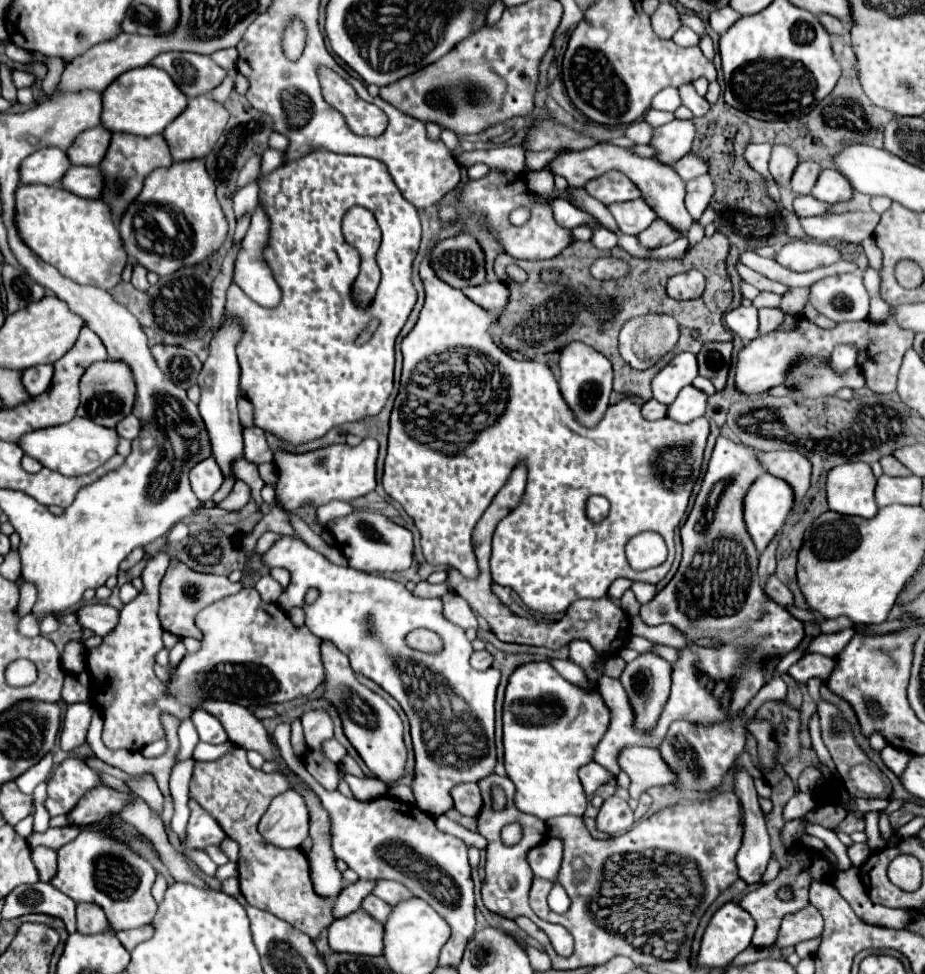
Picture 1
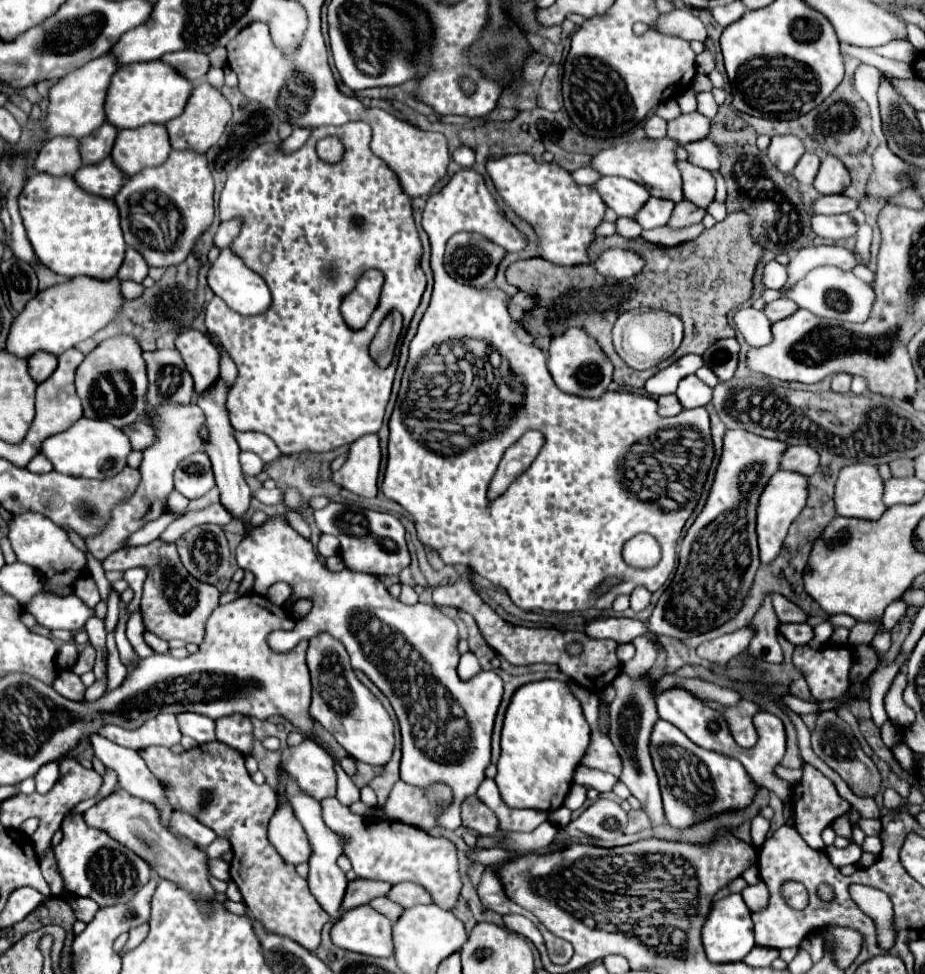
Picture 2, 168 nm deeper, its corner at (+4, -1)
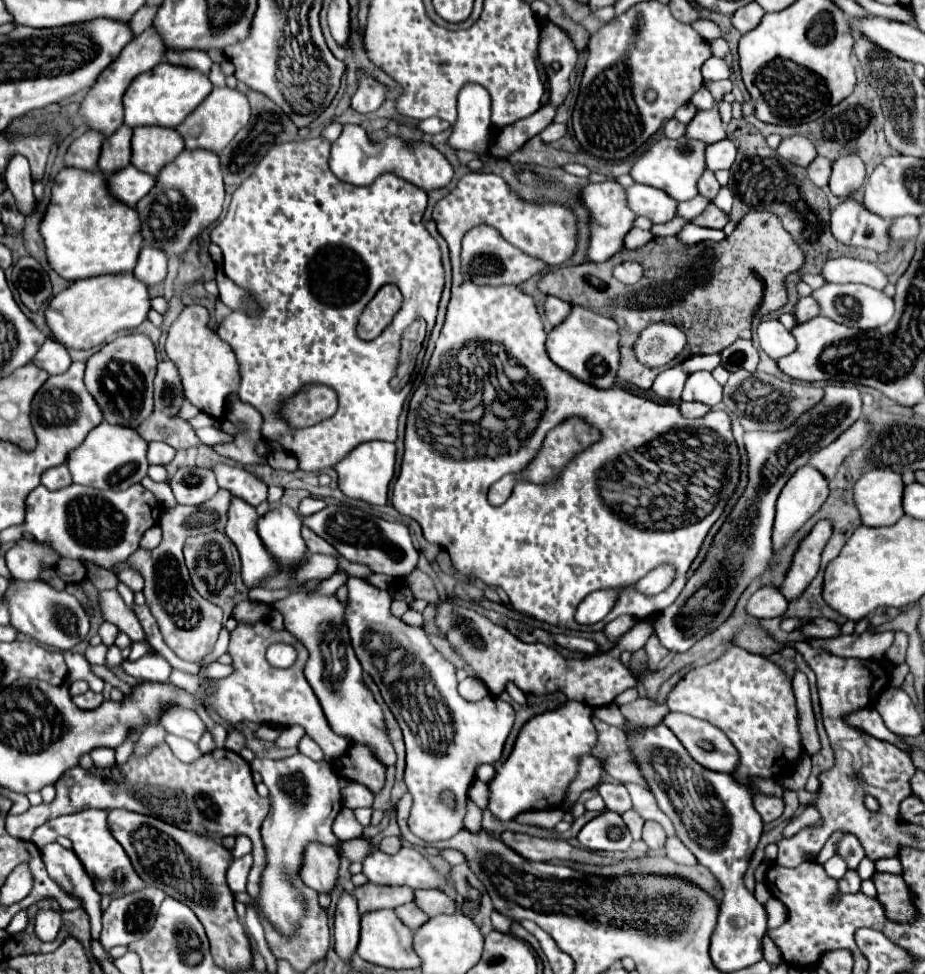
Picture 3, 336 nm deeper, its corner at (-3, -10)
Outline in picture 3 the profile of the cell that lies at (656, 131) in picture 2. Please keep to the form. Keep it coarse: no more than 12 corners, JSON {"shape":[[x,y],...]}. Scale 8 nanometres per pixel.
{"shape":[[671,118],[663,132],[667,138],[681,138],[685,124]]}

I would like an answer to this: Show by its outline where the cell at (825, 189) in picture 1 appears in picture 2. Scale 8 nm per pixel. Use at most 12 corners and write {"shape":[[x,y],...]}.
{"shape":[[826,157],[814,179],[822,195],[844,193],[850,185],[846,167]]}

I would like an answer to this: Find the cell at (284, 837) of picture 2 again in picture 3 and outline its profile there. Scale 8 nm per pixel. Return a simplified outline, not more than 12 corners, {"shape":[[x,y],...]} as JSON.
{"shape":[[331,846],[305,848],[301,880],[317,894],[331,894],[339,854]]}

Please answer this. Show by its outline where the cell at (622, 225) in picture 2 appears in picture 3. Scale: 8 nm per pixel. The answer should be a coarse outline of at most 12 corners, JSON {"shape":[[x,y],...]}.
{"shape":[[673,218],[651,228],[653,236],[677,236],[689,220]]}

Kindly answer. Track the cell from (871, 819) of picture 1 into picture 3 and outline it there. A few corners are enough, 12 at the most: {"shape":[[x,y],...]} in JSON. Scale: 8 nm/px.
{"shape":[[883,858],[875,864],[877,872],[901,874],[897,858]]}

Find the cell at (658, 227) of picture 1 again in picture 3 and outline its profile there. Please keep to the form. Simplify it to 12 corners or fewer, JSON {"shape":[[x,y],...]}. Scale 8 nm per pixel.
{"shape":[[713,202],[693,222],[705,228],[723,230],[729,214]]}

